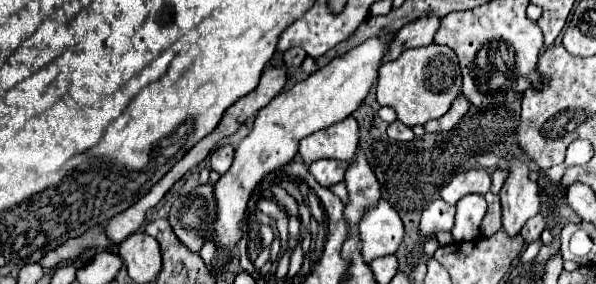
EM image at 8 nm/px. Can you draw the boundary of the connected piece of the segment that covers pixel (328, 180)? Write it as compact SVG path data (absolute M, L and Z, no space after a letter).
M315 160L313 164L309 164L309 172L311 176L325 188L337 184L343 180L343 174L347 170L347 162L341 160Z

